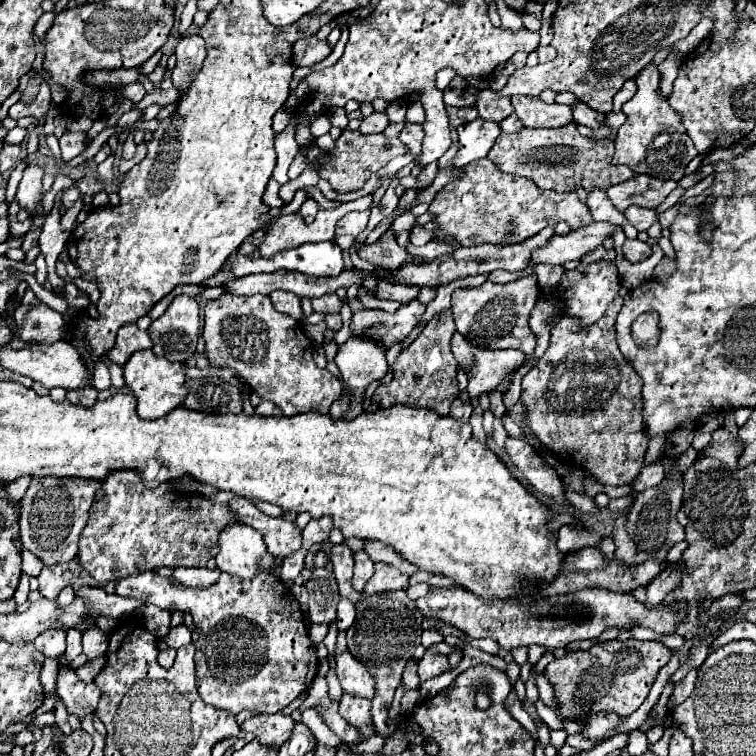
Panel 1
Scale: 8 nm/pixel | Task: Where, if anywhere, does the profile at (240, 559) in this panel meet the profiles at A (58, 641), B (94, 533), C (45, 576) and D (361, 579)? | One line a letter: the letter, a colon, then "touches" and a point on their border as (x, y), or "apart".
A: apart
B: touches (217, 535)
C: apart
D: apart

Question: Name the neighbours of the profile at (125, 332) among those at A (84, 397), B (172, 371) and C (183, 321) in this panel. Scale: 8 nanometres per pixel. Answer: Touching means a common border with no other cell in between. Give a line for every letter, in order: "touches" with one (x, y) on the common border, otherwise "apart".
A: apart
B: touches (134, 352)
C: touches (150, 339)

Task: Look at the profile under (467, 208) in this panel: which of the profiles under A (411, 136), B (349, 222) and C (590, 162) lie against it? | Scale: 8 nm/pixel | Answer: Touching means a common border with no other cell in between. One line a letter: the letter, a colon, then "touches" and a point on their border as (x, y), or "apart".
A: apart
B: apart
C: touches (526, 178)

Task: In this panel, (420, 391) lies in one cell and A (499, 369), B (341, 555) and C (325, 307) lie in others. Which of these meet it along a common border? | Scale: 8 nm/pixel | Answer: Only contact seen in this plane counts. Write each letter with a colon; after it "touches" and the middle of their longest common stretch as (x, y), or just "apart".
A: touches (452, 351)
B: apart
C: apart

